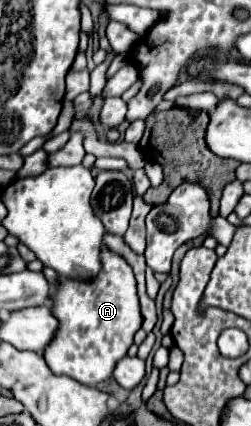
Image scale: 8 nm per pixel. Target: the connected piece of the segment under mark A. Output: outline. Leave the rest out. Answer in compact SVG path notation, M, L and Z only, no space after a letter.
M105 245L105 249L101 249L101 273L97 273L93 281L59 277L59 285L55 291L51 291L49 301L51 313L61 325L57 337L53 337L49 347L43 351L49 369L55 375L69 375L75 381L91 387L107 381L115 363L127 355L133 335L143 323L135 277L127 261L109 251Z

